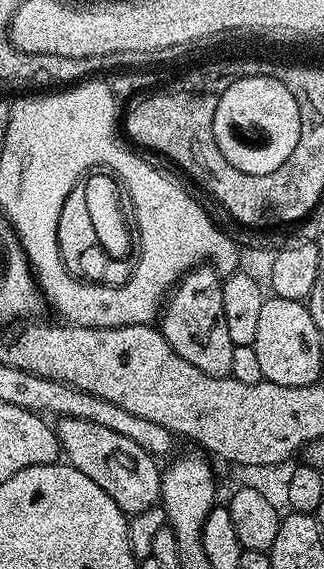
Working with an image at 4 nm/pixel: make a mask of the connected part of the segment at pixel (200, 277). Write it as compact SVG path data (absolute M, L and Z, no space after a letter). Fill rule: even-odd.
M203 263L197 269L191 269L167 296L160 314L160 328L172 351L176 351L180 359L188 359L192 367L200 367L204 375L213 377L230 376L235 347L224 320L222 282L218 270L209 264Z

